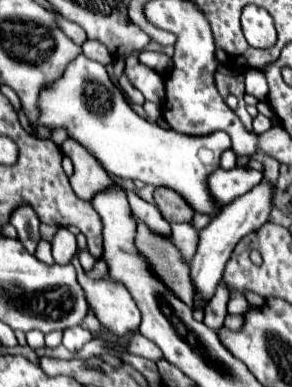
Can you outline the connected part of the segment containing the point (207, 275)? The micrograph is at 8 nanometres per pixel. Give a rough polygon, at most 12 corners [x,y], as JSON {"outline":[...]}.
{"outline":[[262,181],[222,207],[200,231],[192,277],[196,307],[214,295],[244,235],[268,221],[274,197]]}

